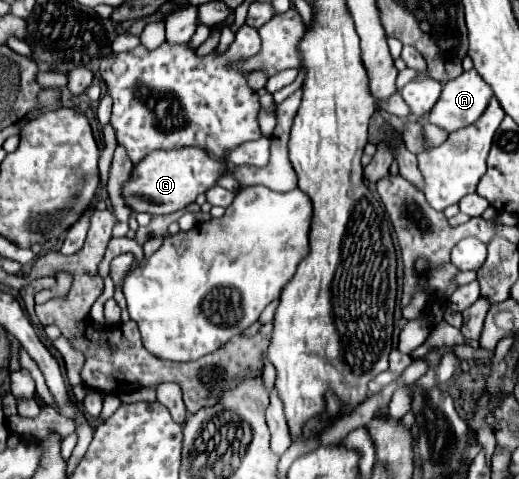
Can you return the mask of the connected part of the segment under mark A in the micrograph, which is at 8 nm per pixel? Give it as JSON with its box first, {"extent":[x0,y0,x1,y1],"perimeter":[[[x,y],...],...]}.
{"extent":[428,69,494,133],"perimeter":[[[476,69],[464,71],[460,77],[444,85],[438,105],[434,105],[428,115],[428,123],[444,129],[446,133],[464,129],[482,117],[492,97],[494,91],[486,81],[482,81]]]}

